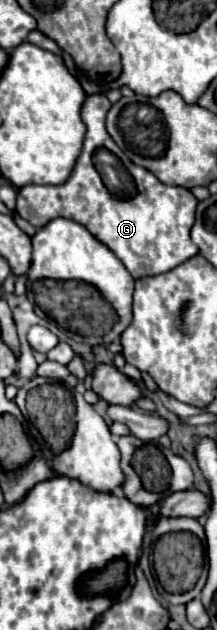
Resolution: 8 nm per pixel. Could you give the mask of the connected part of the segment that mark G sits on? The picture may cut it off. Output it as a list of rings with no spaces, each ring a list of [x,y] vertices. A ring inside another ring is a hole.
[[[105,94],[87,96],[87,102],[83,106],[83,122],[87,126],[87,134],[83,142],[83,152],[75,164],[73,174],[65,184],[59,186],[29,184],[21,188],[16,199],[16,211],[35,228],[43,228],[55,218],[69,218],[85,226],[97,240],[101,240],[107,248],[115,252],[115,256],[125,264],[135,280],[165,274],[199,252],[199,248],[191,240],[191,228],[195,224],[195,210],[199,200],[187,188],[167,186],[159,182],[155,174],[143,170],[141,166],[135,166],[119,150],[119,146],[115,146],[105,130],[105,116],[109,108],[111,102]],[[99,148],[111,150],[135,178],[137,194],[135,198],[131,198],[131,202],[115,202],[111,194],[107,194],[107,188],[103,186],[99,172],[91,160],[93,152]]]

